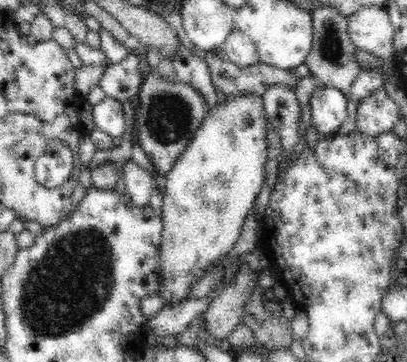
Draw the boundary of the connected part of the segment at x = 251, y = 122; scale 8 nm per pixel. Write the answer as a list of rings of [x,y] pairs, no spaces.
[[[239,94],[228,97],[223,103],[218,101],[207,111],[200,128],[164,176],[166,192],[160,214],[164,225],[160,246],[162,281],[156,294],[164,299],[165,306],[191,299],[190,292],[206,276],[206,269],[212,270],[219,258],[226,256],[236,244],[242,224],[267,177],[266,117],[263,97],[260,95]]]

